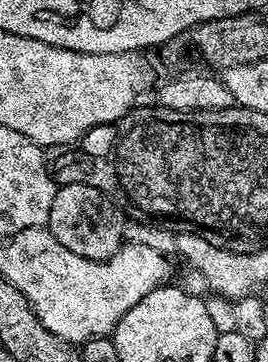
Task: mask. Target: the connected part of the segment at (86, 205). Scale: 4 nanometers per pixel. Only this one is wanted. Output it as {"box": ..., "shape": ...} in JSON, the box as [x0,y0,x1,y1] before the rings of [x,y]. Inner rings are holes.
{"box":[46,184,126,262],"shape":[[[66,184],[57,189],[54,204],[50,204],[46,228],[54,236],[54,240],[62,244],[62,248],[70,248],[70,252],[86,256],[86,260],[105,262],[126,241],[123,216],[125,217],[121,207],[98,188],[90,184]]]}

